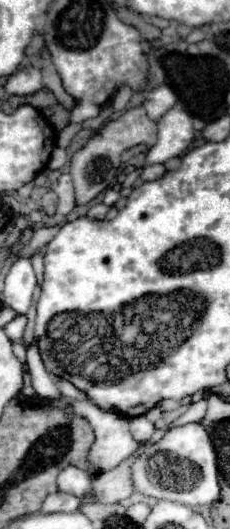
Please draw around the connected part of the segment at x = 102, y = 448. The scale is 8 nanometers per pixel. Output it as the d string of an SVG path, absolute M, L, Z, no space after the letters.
M69 401L71 405L75 405L75 413L83 413L87 417L87 421L91 423L93 431L95 431L95 443L89 451L89 465L95 471L109 471L115 469L119 463L123 463L129 455L133 455L141 445L149 443L149 441L135 441L131 431L129 431L129 419L117 413L107 413L101 411L99 407L87 403L87 401Z

